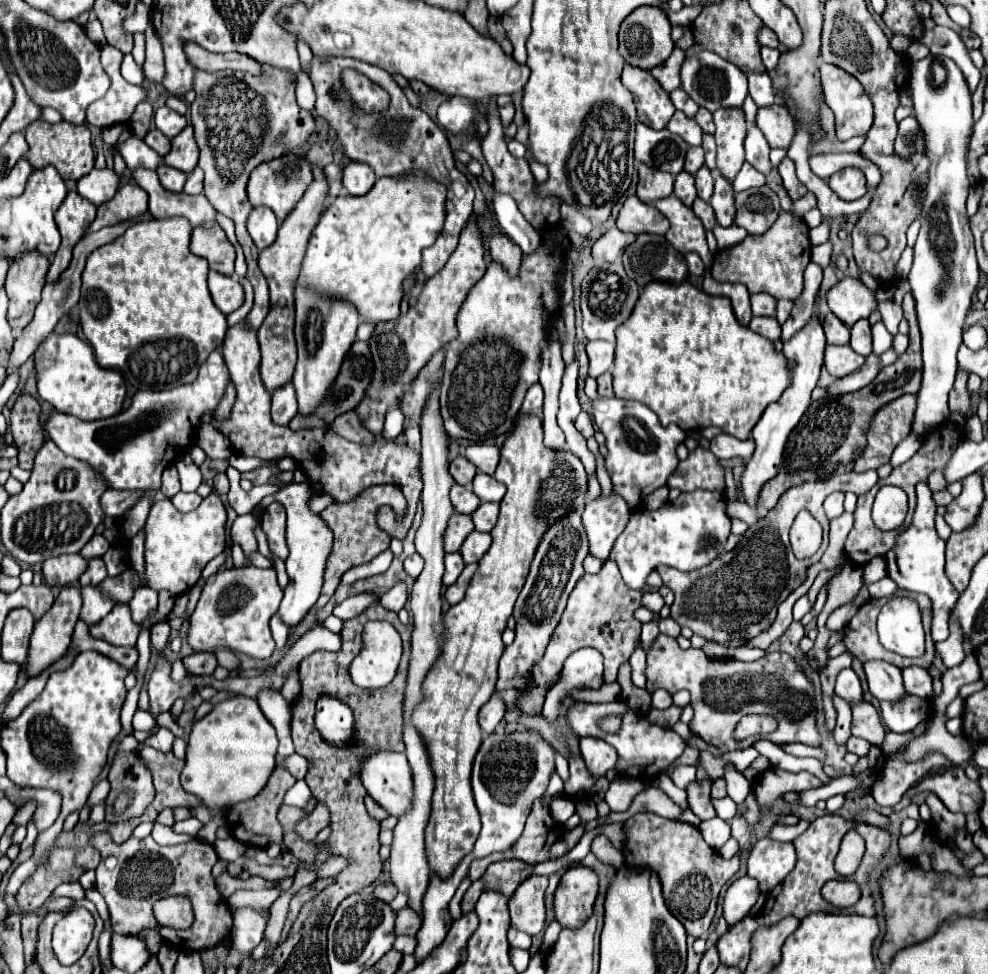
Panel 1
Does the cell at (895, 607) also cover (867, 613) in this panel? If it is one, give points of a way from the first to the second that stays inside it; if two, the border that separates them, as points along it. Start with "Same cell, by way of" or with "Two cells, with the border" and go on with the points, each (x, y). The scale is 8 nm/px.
Two cells, with the border (887, 599), (880, 610), (878, 620), (876, 620), (878, 640), (880, 640), (881, 645), (885, 649), (903, 657), (919, 658), (924, 655)

